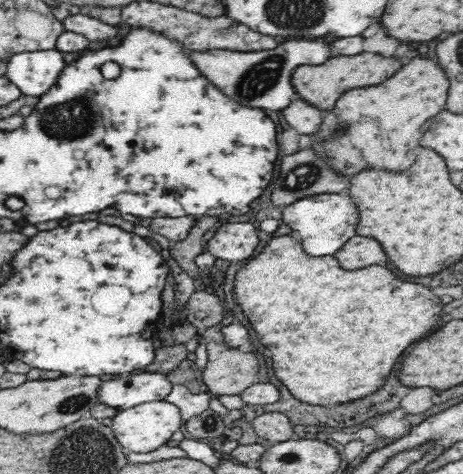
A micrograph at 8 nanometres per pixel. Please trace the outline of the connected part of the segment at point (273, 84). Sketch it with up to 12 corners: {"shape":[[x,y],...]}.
{"shape":[[288,40],[270,52],[182,50],[230,100],[286,108],[300,64],[330,44]]}

